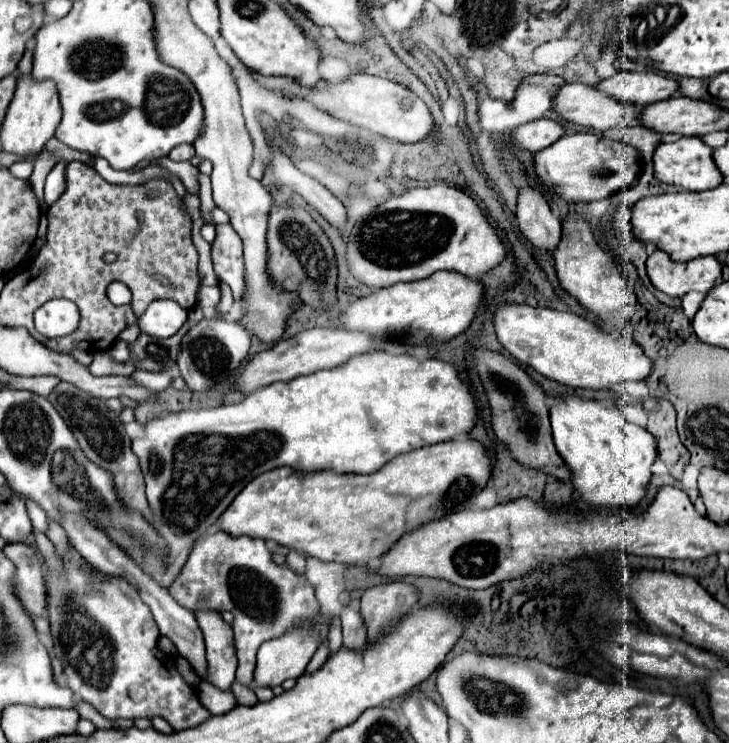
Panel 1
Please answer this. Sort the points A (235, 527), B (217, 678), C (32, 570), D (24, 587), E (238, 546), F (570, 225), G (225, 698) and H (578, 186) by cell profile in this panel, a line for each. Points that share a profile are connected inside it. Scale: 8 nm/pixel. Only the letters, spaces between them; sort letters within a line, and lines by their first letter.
A
B
C D
E
F
G
H

